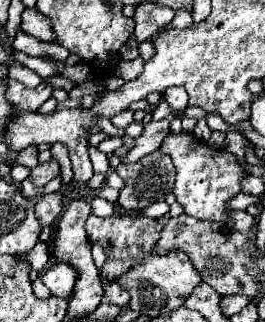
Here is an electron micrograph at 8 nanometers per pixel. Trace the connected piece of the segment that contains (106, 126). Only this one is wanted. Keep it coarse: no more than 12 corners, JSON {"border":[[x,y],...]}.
{"border":[[98,117],[97,126],[110,137],[122,137],[123,129]]}

